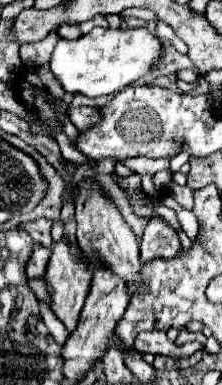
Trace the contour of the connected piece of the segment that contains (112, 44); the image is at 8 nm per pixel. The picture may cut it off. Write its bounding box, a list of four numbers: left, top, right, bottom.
[50,28,160,98]

